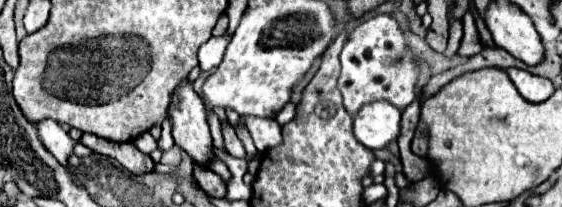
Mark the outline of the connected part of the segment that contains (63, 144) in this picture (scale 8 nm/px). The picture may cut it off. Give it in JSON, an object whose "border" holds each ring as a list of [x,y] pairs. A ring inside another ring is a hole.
{"border":[[[40,120],[40,124],[36,126],[44,146],[56,156],[56,160],[60,160],[60,164],[68,166],[68,156],[72,154],[72,148],[76,142],[68,136],[68,132],[60,128],[56,120]]]}

